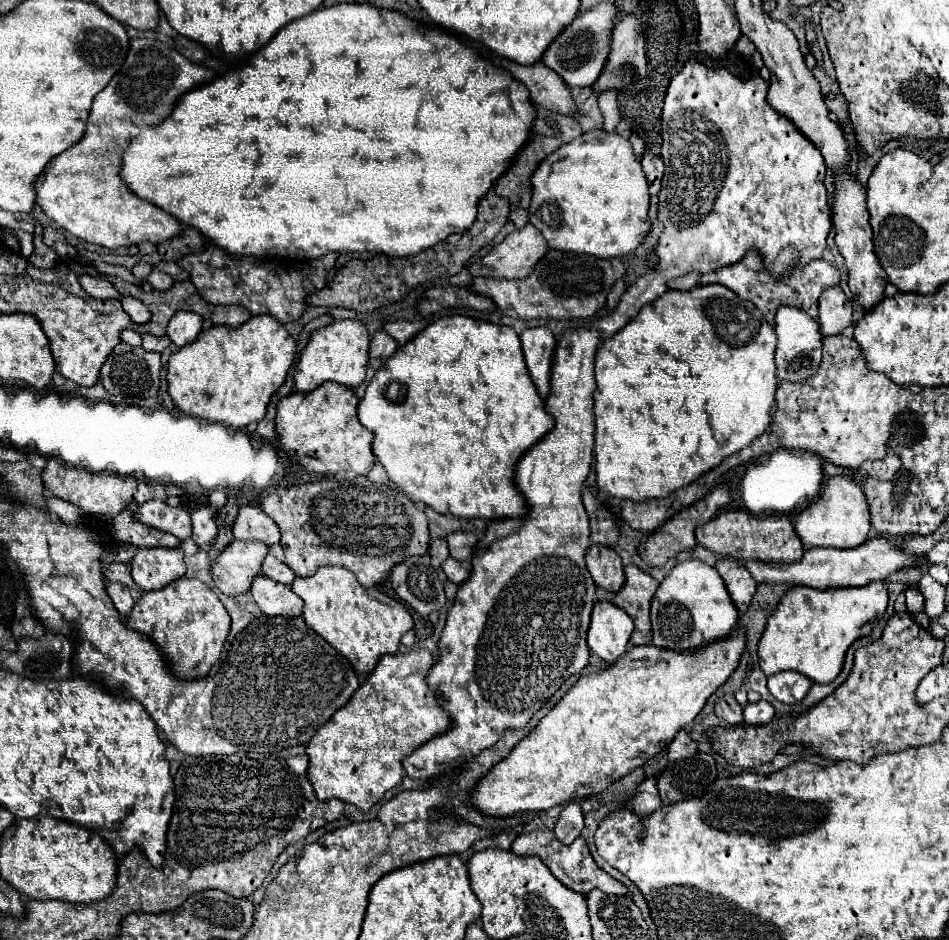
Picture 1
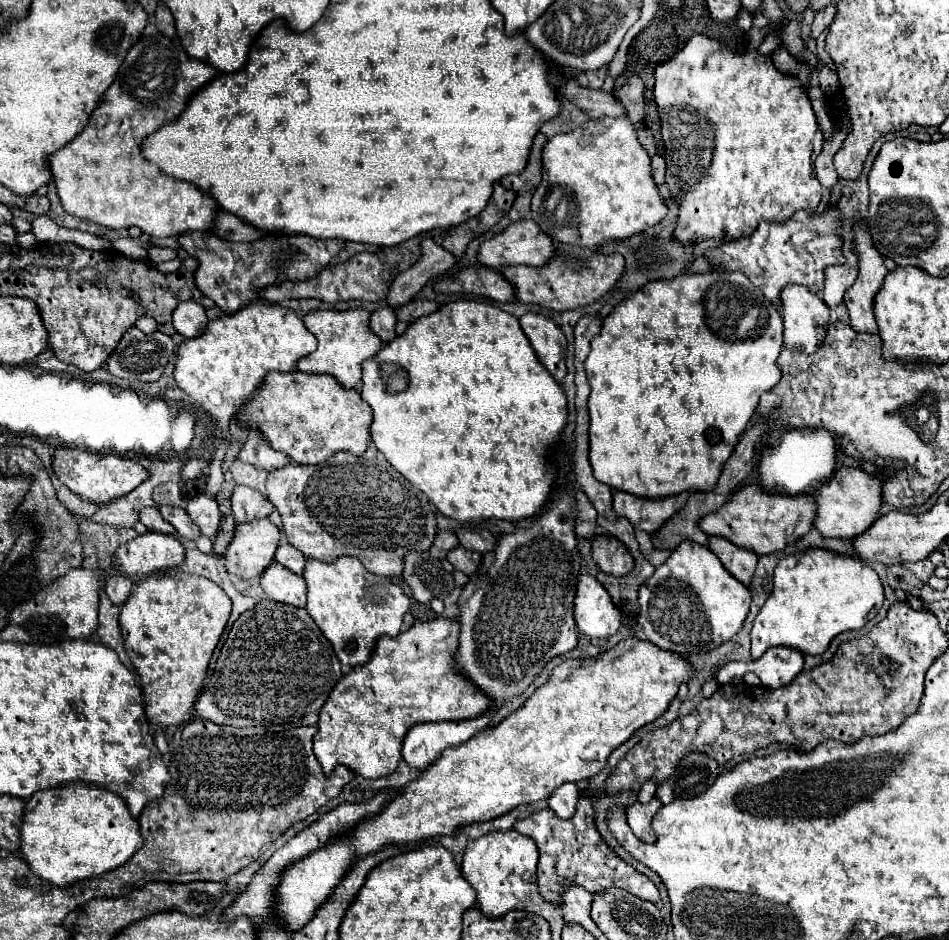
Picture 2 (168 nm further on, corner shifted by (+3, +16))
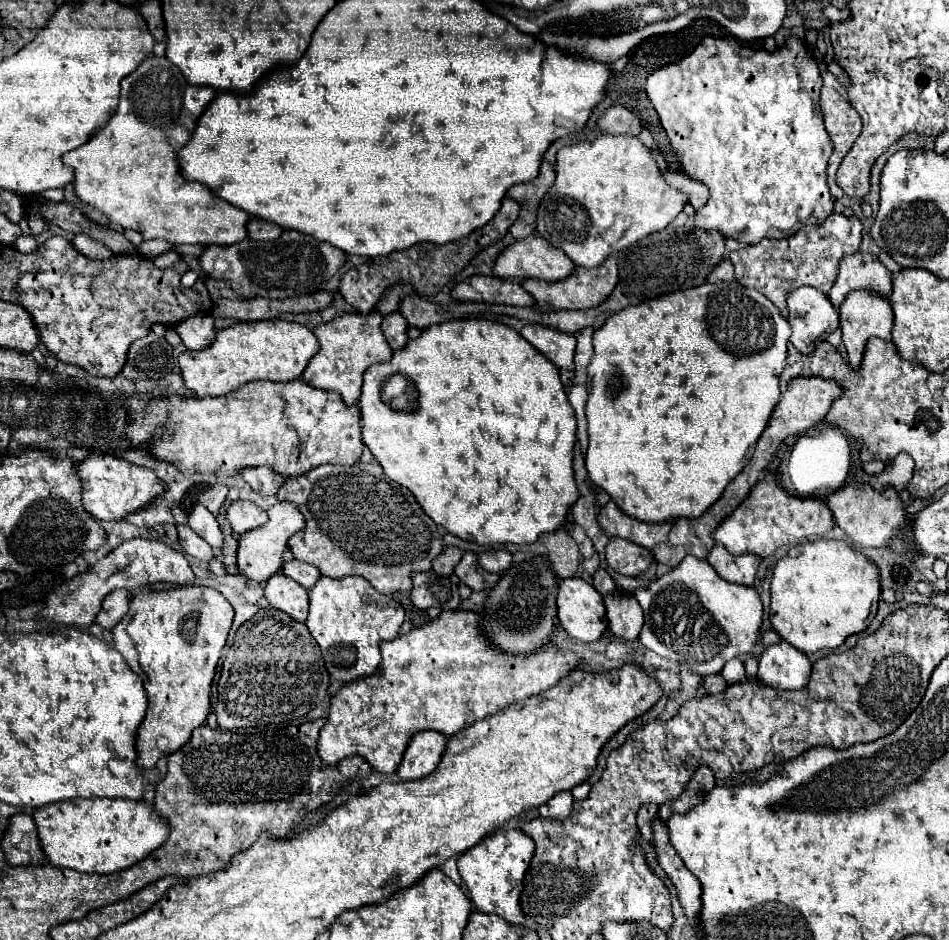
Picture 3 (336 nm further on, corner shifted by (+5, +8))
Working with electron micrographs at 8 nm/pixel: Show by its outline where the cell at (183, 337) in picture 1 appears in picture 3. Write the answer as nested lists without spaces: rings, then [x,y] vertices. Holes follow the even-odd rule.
[[[189,316],[175,324],[175,332],[181,336],[187,350],[203,350],[215,340],[211,316]]]

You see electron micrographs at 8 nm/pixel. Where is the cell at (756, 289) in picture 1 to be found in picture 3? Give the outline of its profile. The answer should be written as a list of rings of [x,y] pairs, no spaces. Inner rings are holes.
[[[829,214],[823,224],[811,224],[801,228],[797,234],[785,240],[761,240],[757,246],[747,246],[729,254],[735,266],[735,278],[747,288],[759,290],[763,296],[773,300],[783,318],[787,318],[785,298],[789,292],[801,286],[813,286],[827,294],[835,282],[839,260],[847,254],[855,254],[861,244],[861,220],[855,216]]]

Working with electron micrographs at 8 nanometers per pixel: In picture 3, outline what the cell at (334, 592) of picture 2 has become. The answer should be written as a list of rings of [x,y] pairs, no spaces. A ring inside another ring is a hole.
[[[321,576],[309,590],[309,618],[305,624],[321,648],[331,678],[339,682],[373,674],[381,664],[379,642],[393,640],[399,634],[403,620],[403,606],[391,596],[377,592],[361,576],[343,576],[337,580]]]

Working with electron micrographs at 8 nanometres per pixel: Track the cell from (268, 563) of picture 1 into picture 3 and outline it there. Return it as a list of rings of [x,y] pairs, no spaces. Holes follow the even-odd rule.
[[[299,560],[283,562],[281,572],[283,572],[285,576],[293,578],[295,582],[299,582],[305,590],[313,588],[313,584],[315,584],[315,582],[319,580],[319,576],[321,576],[321,572],[319,572],[315,566],[307,564],[307,562],[299,562]]]

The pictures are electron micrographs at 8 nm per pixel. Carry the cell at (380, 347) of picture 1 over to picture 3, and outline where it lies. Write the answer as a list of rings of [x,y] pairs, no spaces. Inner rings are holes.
[[[399,312],[385,316],[383,324],[381,324],[381,330],[383,330],[383,334],[385,334],[385,338],[387,338],[387,342],[393,350],[405,346],[405,342],[407,342],[407,324],[405,324],[405,320],[401,320]]]

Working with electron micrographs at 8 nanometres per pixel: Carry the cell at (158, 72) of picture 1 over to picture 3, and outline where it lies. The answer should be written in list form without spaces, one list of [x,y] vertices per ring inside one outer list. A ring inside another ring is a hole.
[[[149,54],[135,72],[123,78],[121,82],[121,100],[117,112],[111,116],[105,128],[101,128],[89,142],[67,152],[63,156],[63,164],[73,168],[73,188],[81,202],[103,212],[113,224],[123,226],[123,230],[135,230],[143,236],[143,240],[167,240],[173,246],[179,244],[233,244],[241,242],[247,234],[245,224],[249,214],[233,208],[231,204],[217,198],[209,188],[187,182],[181,178],[175,156],[181,150],[197,124],[197,118],[207,108],[207,104],[215,98],[213,88],[193,86],[185,80],[181,70],[171,64],[165,56]]]

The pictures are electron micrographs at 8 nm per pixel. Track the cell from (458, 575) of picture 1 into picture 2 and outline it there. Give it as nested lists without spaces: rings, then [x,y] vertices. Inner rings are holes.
[[[457,546],[457,548],[453,548],[453,550],[449,552],[447,560],[455,566],[455,570],[461,570],[461,572],[465,572],[467,576],[471,576],[471,574],[477,574],[483,556],[481,556],[479,552],[471,552],[471,550],[465,550],[465,548]]]

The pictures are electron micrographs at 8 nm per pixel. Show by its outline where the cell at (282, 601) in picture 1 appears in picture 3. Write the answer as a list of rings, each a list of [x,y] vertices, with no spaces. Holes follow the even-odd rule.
[[[273,574],[265,584],[265,598],[273,608],[287,612],[293,620],[307,620],[307,590],[295,580],[289,580],[283,574]]]

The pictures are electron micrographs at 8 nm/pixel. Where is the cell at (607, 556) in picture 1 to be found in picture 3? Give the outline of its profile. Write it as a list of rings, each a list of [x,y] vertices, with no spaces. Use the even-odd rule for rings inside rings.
[[[609,538],[609,544],[605,548],[605,558],[611,570],[623,576],[639,576],[643,574],[651,560],[653,554],[651,550],[645,550],[625,538]]]

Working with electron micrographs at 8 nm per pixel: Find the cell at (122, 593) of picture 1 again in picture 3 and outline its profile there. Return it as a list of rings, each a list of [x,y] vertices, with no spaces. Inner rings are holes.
[[[117,590],[117,592],[109,592],[103,600],[103,608],[97,614],[97,624],[111,630],[125,614],[129,608],[129,598],[127,598],[127,590]]]

